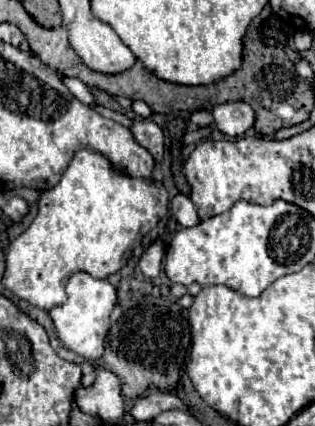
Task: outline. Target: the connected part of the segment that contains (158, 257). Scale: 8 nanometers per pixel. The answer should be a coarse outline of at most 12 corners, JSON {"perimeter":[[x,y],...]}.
{"perimeter":[[157,238],[141,256],[139,268],[157,278],[163,266],[163,240]]}

